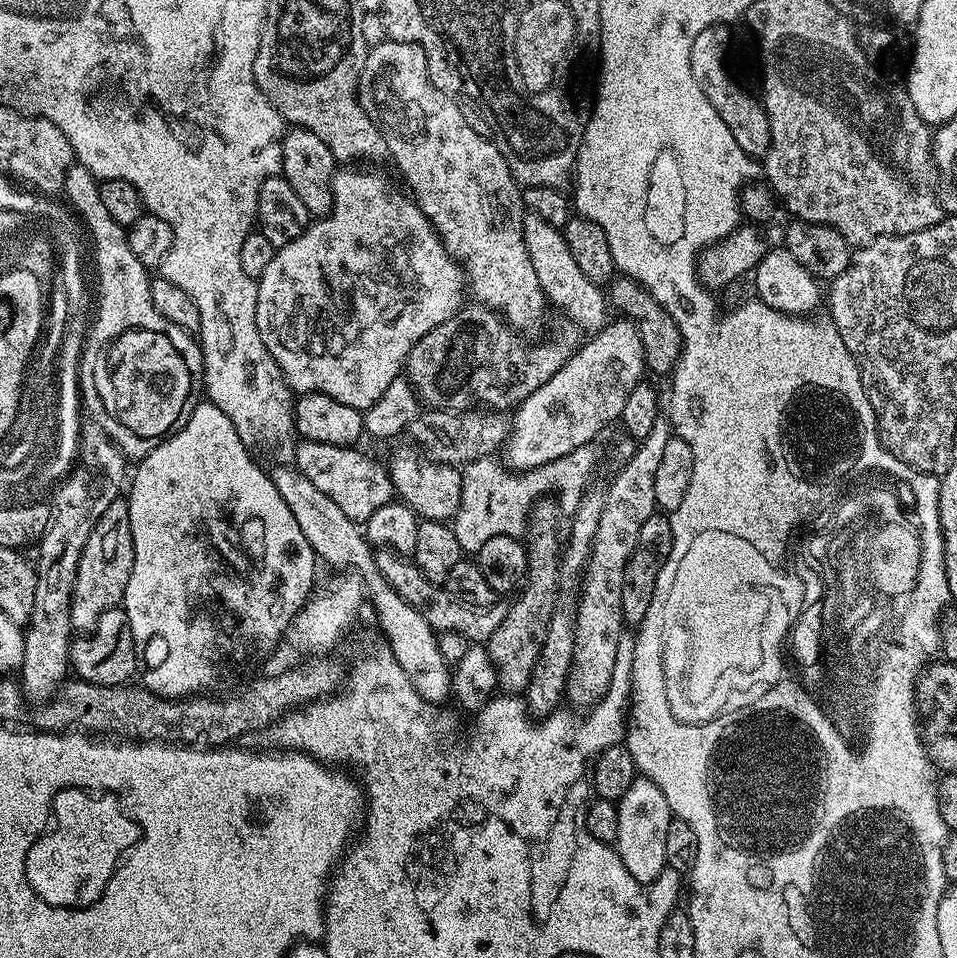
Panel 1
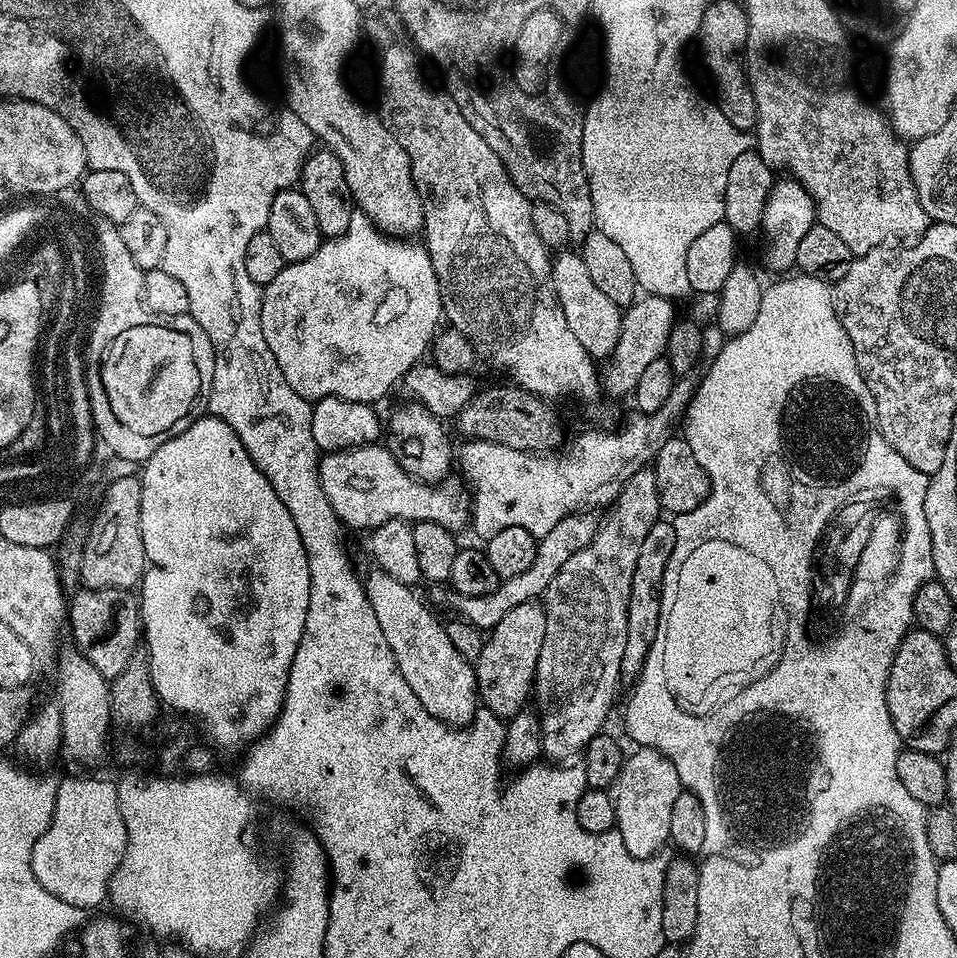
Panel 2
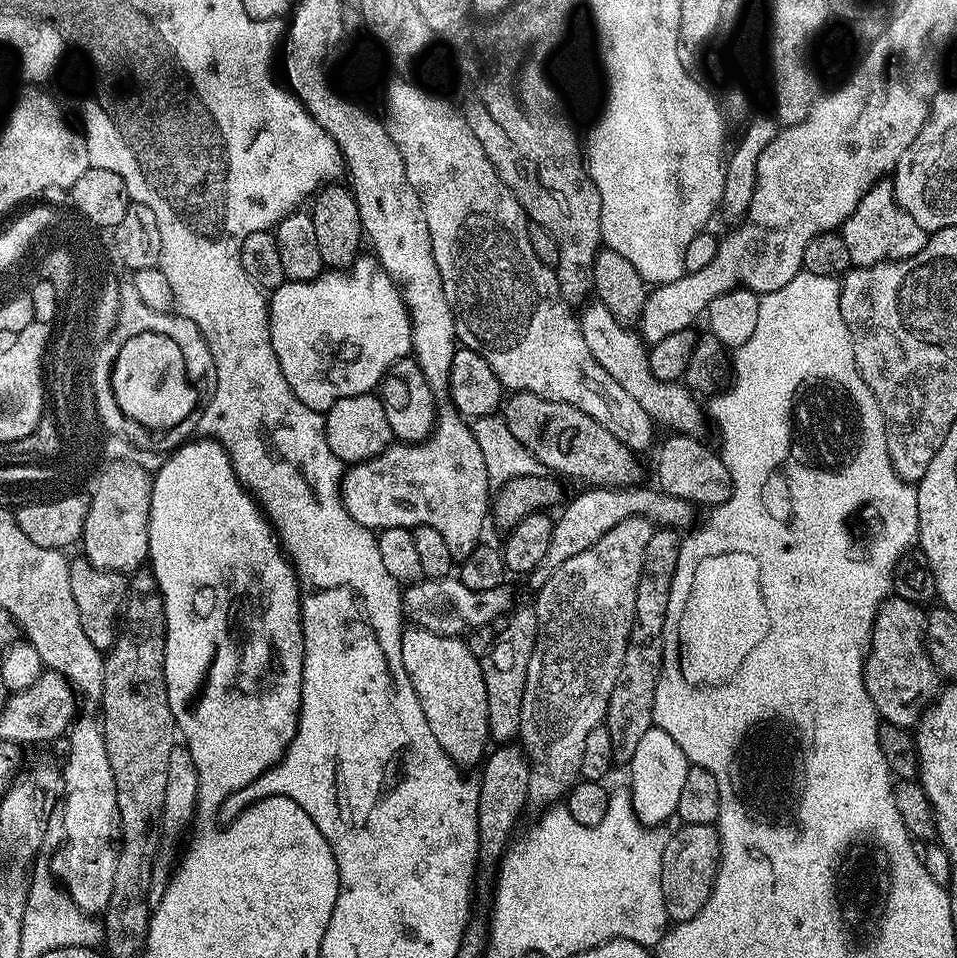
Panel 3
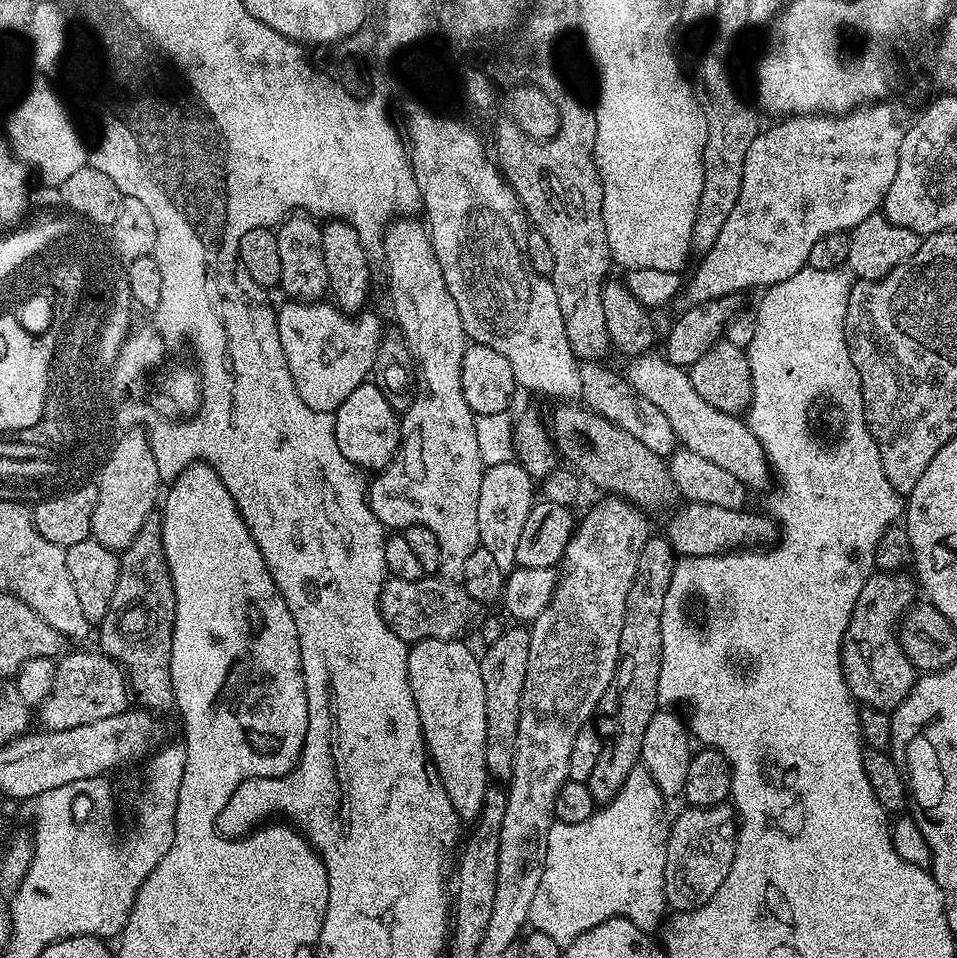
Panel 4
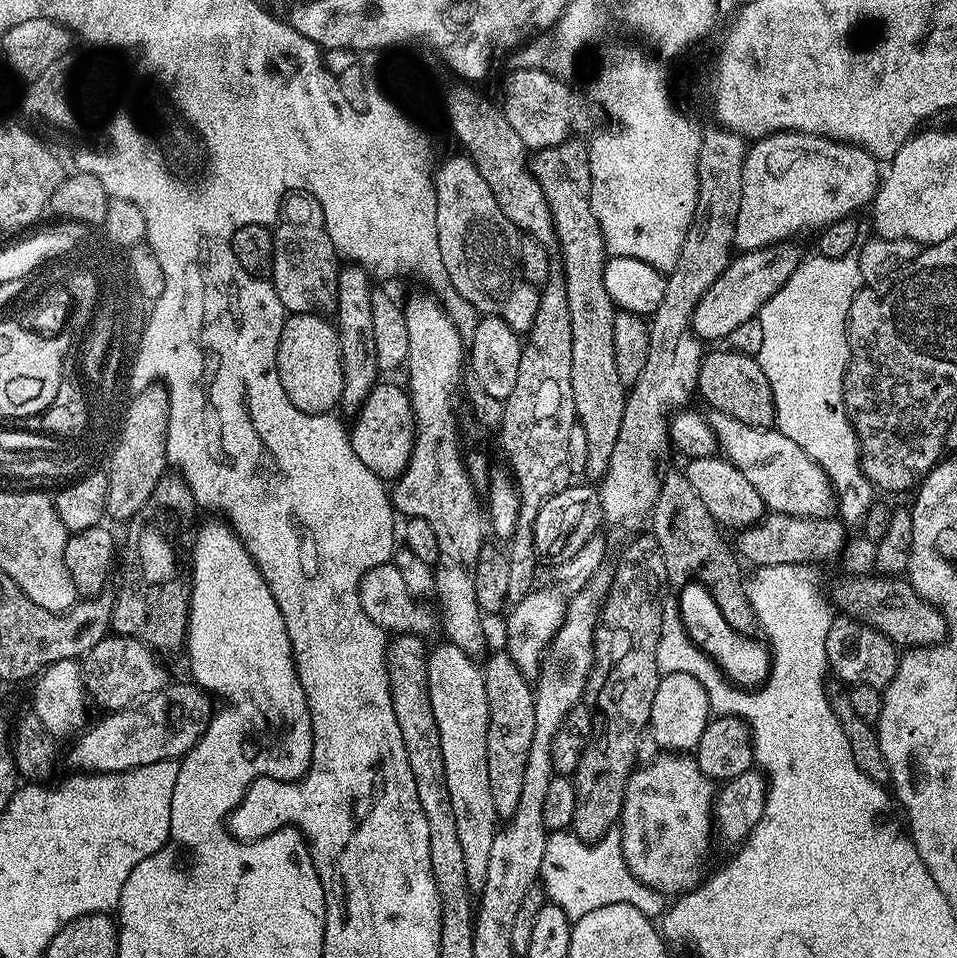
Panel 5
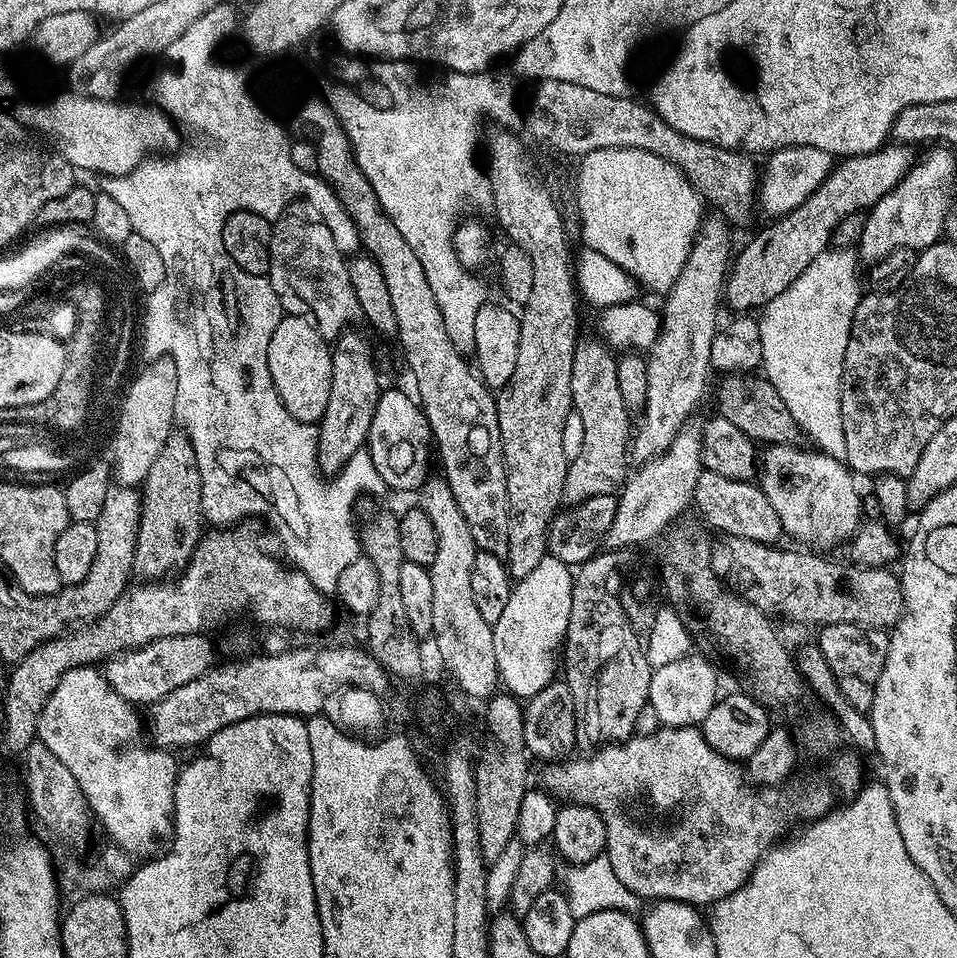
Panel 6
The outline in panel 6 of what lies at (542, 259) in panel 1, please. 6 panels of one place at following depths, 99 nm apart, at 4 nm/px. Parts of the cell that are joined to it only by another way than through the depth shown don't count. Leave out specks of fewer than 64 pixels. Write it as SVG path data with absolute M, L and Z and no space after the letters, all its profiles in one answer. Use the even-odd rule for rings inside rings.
M774 444L763 449L762 471L758 476L760 489L764 491L766 498L770 498L770 506L774 506L774 514L778 514L784 532L796 540L801 540L804 543L801 545L815 546L820 550L828 550L824 548L832 548L835 544L843 545L855 536L856 529L862 523L860 509L862 492L861 489L856 489L857 477L843 460L835 460L819 450L807 452L800 447L791 444Z

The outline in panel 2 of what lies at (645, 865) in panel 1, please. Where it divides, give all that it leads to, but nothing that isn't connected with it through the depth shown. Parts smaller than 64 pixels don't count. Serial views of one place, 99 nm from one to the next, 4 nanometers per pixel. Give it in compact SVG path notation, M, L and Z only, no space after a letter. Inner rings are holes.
M637 747L636 753L629 755L614 785L616 806L615 831L622 834L626 850L634 858L651 861L652 856L663 844L669 843L670 813L674 802L682 790L678 774L671 762L656 748Z

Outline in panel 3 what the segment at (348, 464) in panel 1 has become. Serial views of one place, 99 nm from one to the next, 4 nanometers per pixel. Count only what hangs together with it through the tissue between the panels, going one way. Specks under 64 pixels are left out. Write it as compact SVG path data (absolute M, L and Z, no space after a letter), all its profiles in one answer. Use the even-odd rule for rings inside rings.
M446 406L439 409L436 418L436 427L432 429L432 435L427 440L421 440L418 444L406 444L403 442L393 443L382 454L378 454L373 460L363 460L360 464L353 464L345 471L344 478L340 482L340 497L354 522L373 530L383 530L385 528L417 528L418 526L434 526L438 534L442 534L442 539L446 541L446 547L450 550L453 561L465 560L482 543L480 535L484 532L484 523L490 520L490 481L486 470L486 464L482 458L482 451L475 441L475 434L472 433L472 425L465 417L461 416L454 407Z

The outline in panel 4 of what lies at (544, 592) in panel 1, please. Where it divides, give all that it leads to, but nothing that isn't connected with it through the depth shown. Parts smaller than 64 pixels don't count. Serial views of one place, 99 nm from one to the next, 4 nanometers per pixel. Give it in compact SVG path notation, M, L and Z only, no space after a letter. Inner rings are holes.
M524 626L508 628L479 657L482 686L486 690L486 766L493 781L512 778L514 750L518 750L518 714L522 690L526 686L526 666L530 662L530 631Z

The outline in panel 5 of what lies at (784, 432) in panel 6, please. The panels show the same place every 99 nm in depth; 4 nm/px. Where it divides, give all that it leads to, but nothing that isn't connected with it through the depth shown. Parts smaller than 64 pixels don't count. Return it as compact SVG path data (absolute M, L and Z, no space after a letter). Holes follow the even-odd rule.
M708 350L701 358L696 383L699 399L704 399L709 409L730 414L730 418L738 418L738 422L746 422L751 428L773 427L776 418L774 400L759 359L735 350L725 351Z

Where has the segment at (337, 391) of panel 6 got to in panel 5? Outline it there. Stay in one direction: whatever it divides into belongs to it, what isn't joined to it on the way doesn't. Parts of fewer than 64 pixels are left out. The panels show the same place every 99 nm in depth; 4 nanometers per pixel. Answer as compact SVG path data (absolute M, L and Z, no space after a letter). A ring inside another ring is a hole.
M354 262L343 265L338 274L336 290L336 307L334 309L334 327L336 329L336 346L342 362L344 385L338 401L339 407L349 414L360 411L369 390L378 383L378 369L374 355L374 322L371 322L370 298L374 291L373 281L368 272Z

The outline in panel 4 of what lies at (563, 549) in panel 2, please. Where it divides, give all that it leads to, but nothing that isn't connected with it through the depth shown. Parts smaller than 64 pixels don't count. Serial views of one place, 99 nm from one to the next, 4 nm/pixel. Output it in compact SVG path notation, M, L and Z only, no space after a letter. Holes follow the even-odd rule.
M706 502L681 503L681 508L668 520L666 539L672 543L672 551L681 557L718 556L745 546L768 546L777 539L778 524L771 515L748 512L726 506L710 506Z

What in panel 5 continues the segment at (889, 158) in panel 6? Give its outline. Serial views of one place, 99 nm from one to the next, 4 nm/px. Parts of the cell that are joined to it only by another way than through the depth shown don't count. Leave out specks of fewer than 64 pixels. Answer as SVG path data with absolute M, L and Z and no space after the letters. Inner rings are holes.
M792 242L771 244L758 250L740 252L735 258L729 259L726 270L717 278L714 286L706 290L694 310L692 332L695 336L702 342L723 341L738 326L757 319L765 302L782 290L790 274L794 274L799 266L802 253L794 245Z

